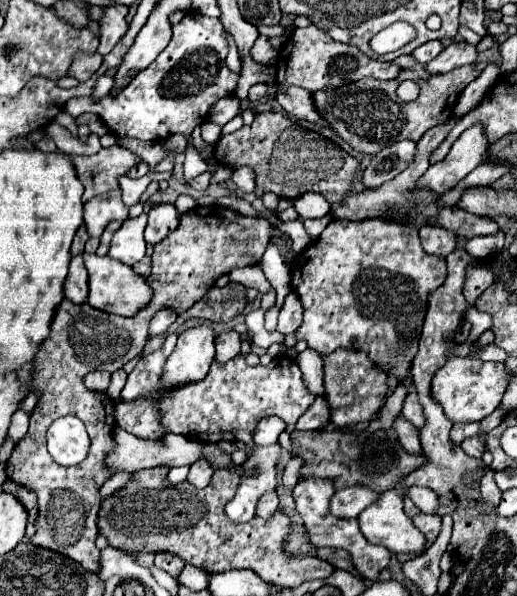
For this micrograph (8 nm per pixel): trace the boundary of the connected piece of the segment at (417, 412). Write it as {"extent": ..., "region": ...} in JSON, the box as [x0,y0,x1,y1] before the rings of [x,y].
{"extent":[401,385,425,429],"region":[[[411,385],[411,393],[407,395],[407,399],[405,399],[405,403],[403,403],[401,415],[403,415],[407,421],[411,421],[417,429],[423,429],[423,427],[425,427],[425,413],[423,413],[423,407],[421,407],[421,403],[419,403],[419,399],[417,399],[417,393],[415,393],[415,387],[413,387],[413,385]]]}

